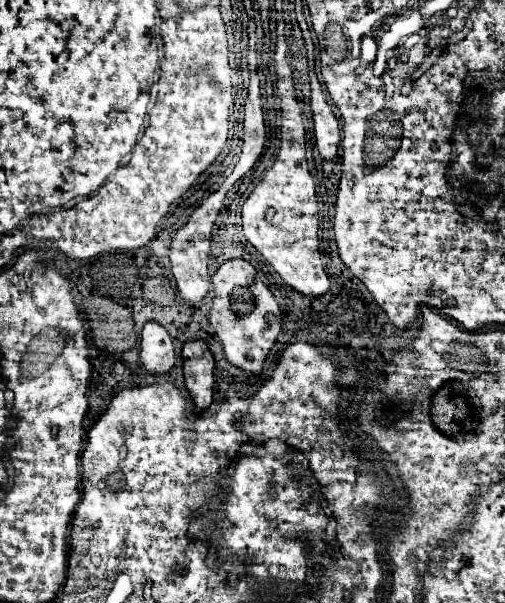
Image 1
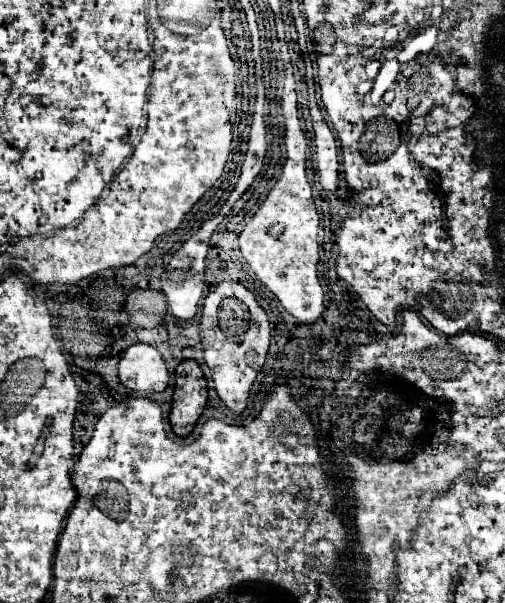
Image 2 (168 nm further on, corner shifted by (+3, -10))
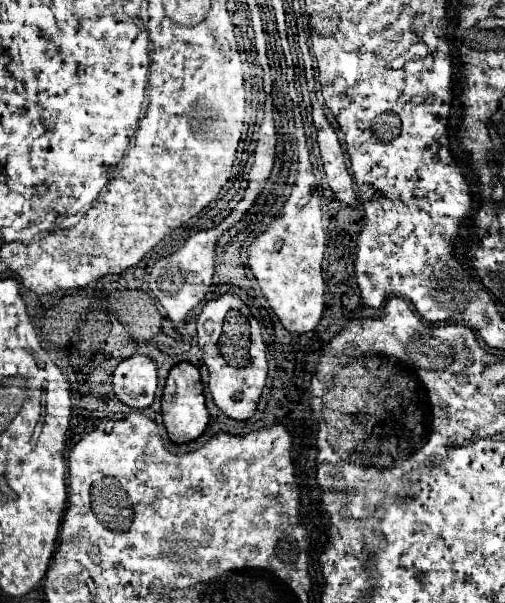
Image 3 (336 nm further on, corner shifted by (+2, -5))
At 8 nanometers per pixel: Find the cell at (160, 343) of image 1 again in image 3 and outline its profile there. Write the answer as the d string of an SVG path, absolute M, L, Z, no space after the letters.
M147 355L123 359L113 371L113 393L129 407L149 407L157 391L157 363Z

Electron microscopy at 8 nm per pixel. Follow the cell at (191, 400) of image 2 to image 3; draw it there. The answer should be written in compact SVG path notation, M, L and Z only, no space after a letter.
M179 363L169 371L167 377L167 387L163 387L163 397L161 397L161 405L163 405L163 423L167 427L169 439L175 443L189 443L193 439L197 439L207 423L209 423L209 413L205 407L205 397L203 397L203 383L201 383L201 375L197 371L197 367L193 363Z

